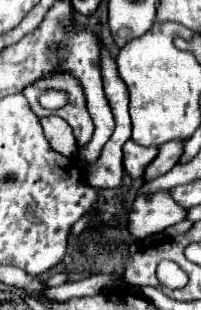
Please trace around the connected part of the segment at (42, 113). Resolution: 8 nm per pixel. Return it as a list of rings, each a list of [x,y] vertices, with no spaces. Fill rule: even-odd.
[[[46,77],[44,81],[38,81],[36,85],[30,85],[28,89],[22,91],[24,97],[28,99],[32,111],[38,115],[38,117],[48,117],[52,113],[56,113],[58,117],[66,119],[70,123],[70,127],[74,129],[74,135],[76,135],[76,143],[78,147],[84,147],[90,143],[92,139],[92,133],[94,133],[94,123],[92,119],[88,117],[88,111],[86,111],[86,105],[84,105],[84,95],[82,95],[82,89],[80,85],[76,85],[76,81],[72,81],[70,77]],[[44,91],[64,91],[68,93],[68,103],[62,107],[62,109],[47,110],[40,103],[38,103],[38,97],[44,93]]]

